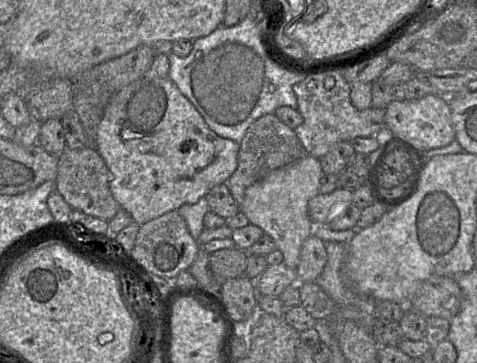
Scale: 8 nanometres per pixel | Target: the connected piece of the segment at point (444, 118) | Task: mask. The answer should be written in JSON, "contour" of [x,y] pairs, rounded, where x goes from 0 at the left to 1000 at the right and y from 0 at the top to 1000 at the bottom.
{"contour":[[[899,259],[876,275],[822,278],[807,300],[809,372],[828,372],[876,416],[939,402],[954,386],[939,273],[918,259]]]}

